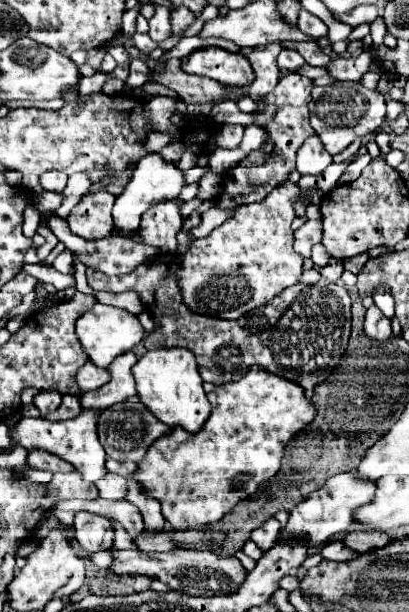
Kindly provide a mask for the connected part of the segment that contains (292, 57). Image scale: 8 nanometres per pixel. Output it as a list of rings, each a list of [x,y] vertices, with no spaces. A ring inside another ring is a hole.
[[[282,49],[280,51],[280,55],[278,55],[278,67],[280,69],[296,69],[300,65],[304,65],[304,59],[298,51],[294,51],[294,49]]]

